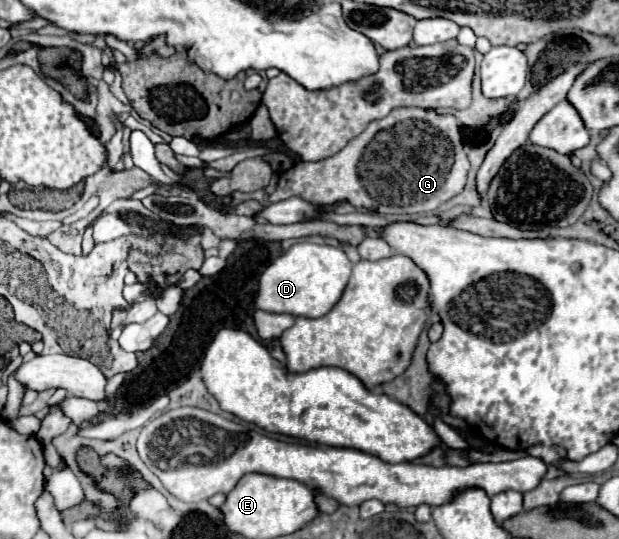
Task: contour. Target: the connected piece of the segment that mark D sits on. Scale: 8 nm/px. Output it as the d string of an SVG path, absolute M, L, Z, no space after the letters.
M294 243L288 251L276 257L258 279L256 293L256 309L266 313L288 313L292 317L322 317L326 315L342 297L348 279L350 279L352 263L340 247L318 245L318 243Z

